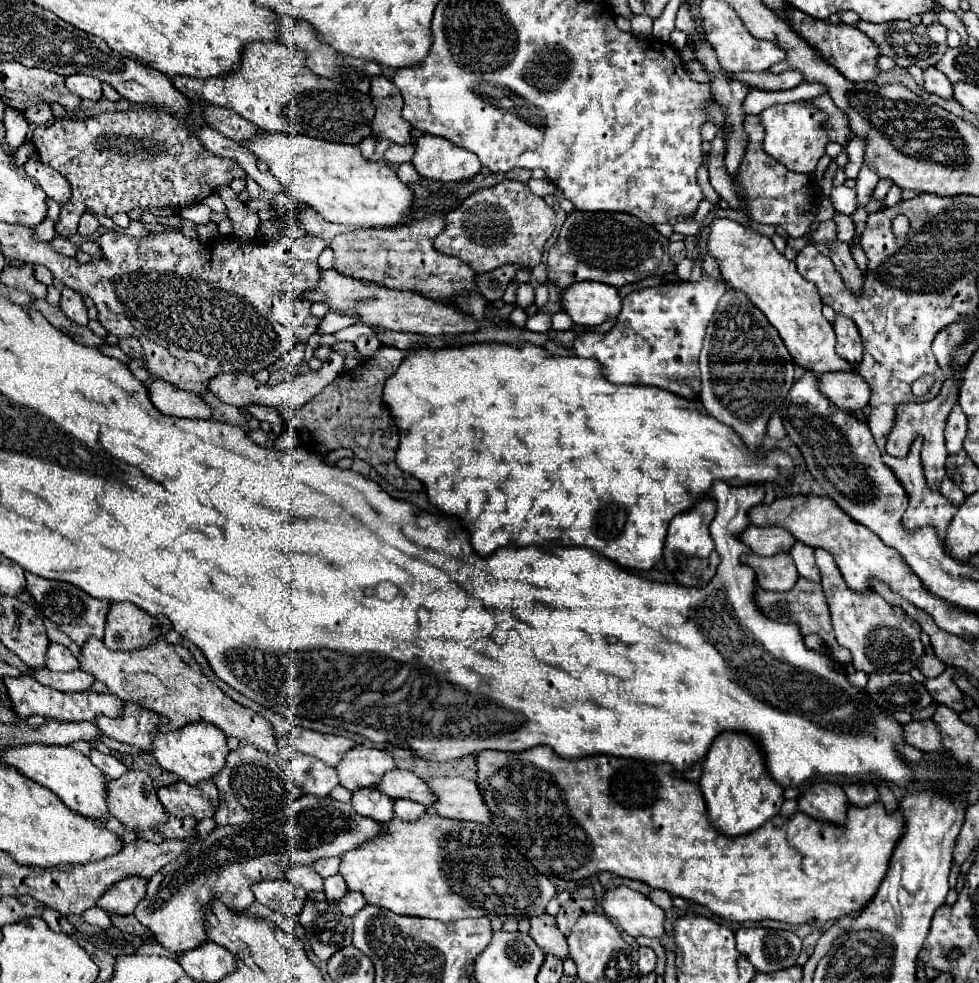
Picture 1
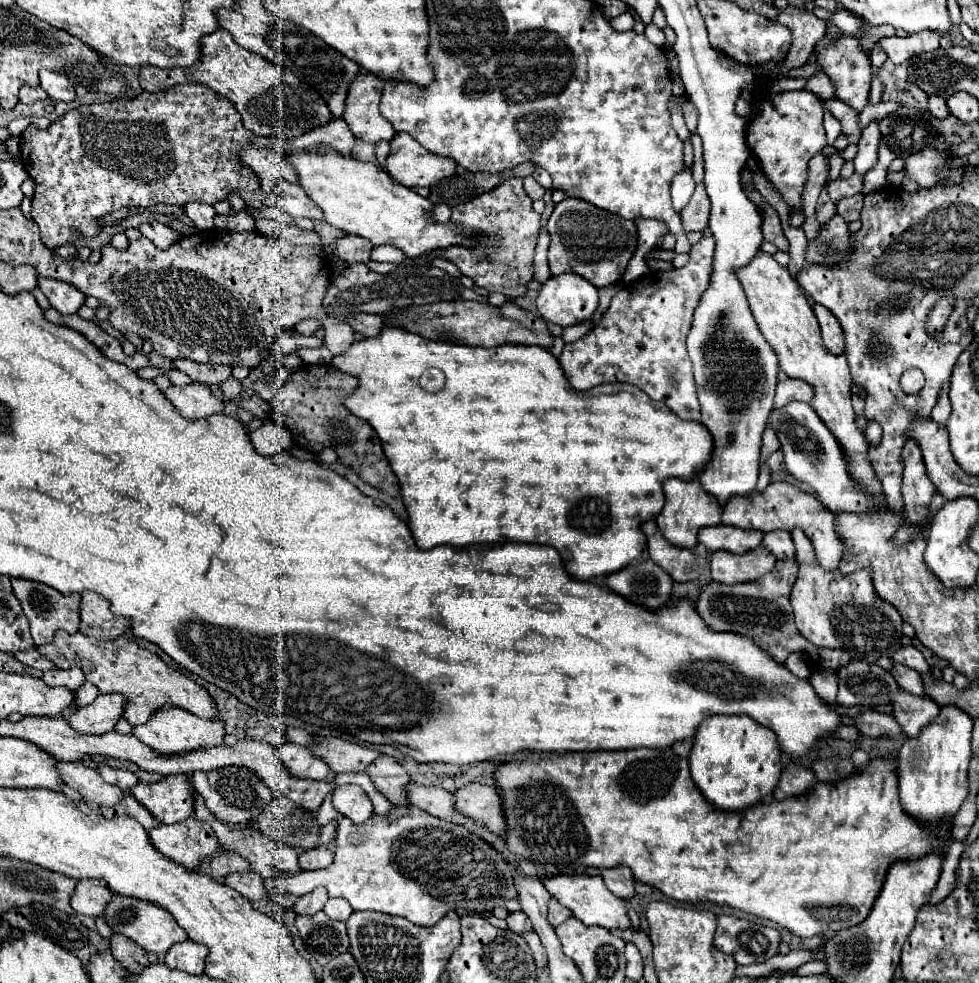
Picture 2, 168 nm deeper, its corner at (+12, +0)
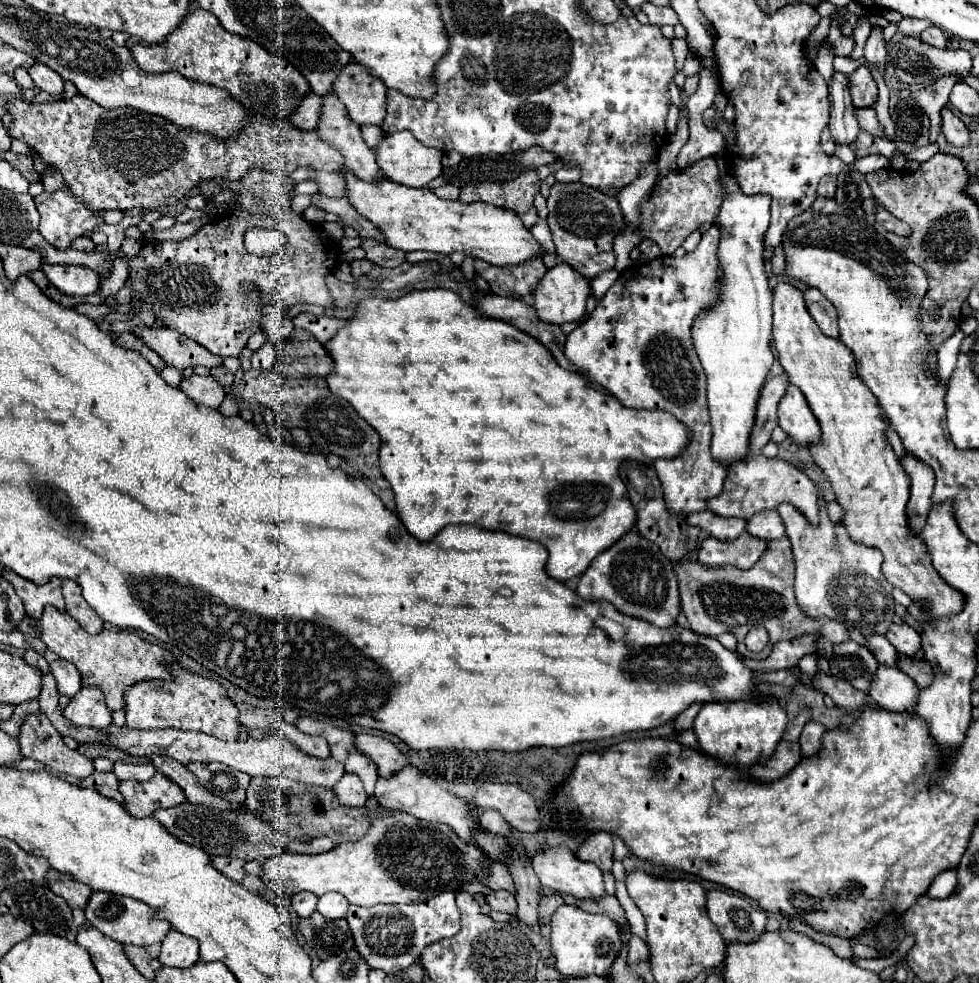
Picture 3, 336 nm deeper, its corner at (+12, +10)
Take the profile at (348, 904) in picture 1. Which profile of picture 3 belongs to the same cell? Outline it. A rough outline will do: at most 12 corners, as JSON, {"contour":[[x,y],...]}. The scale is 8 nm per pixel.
{"contour":[[341,893],[319,897],[317,911],[327,919],[345,917],[349,901]]}

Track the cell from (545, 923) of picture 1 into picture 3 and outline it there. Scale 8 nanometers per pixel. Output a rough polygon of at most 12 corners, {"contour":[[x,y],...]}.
{"contour":[[489,891],[487,903],[495,911],[517,913],[513,893]]}

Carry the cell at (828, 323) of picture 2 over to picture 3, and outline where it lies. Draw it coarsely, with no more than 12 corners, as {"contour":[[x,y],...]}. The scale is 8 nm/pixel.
{"contour":[[809,287],[805,305],[827,337],[839,337],[837,309]]}

